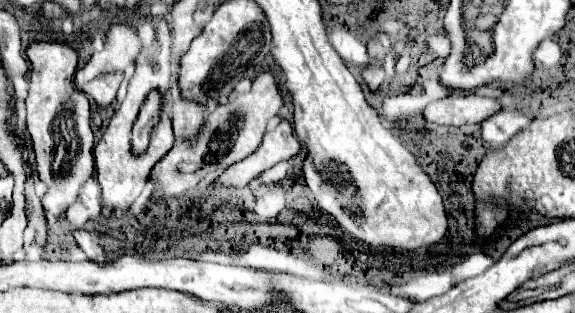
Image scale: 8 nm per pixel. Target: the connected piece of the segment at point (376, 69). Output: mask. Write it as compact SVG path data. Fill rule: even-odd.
M369 66L367 70L363 70L363 78L371 90L377 90L385 82L385 72L381 66Z

